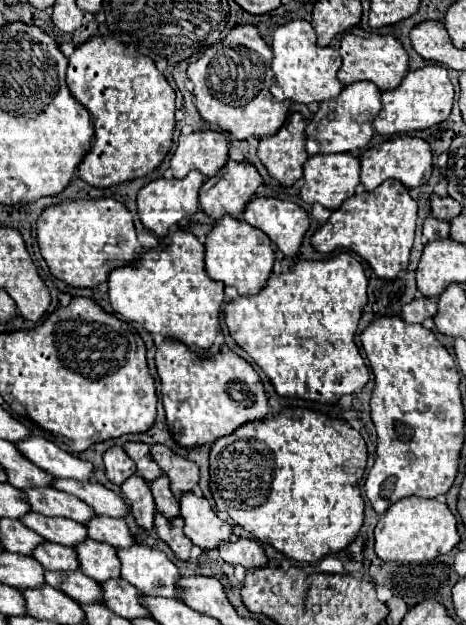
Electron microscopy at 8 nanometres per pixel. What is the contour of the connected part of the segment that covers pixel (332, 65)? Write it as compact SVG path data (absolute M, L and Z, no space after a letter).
M291 20L289 24L281 26L273 34L273 62L271 68L275 72L275 84L271 86L271 94L275 100L295 100L295 102L323 102L337 98L343 90L343 84L337 78L341 58L339 52L331 46L319 48L317 36L307 20Z

